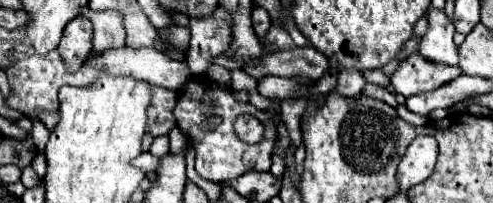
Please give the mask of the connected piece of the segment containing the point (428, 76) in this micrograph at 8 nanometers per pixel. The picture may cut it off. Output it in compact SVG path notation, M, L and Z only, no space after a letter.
M413 53L405 61L401 61L399 69L391 75L391 85L403 97L411 97L417 93L433 91L459 75L461 67L435 65L421 57L421 53Z

